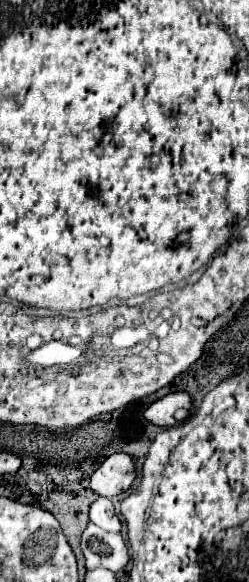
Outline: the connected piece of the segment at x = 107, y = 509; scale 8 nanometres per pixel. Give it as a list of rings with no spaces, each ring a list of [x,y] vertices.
[[[98,497],[92,505],[90,505],[90,521],[98,527],[102,527],[104,531],[120,531],[122,523],[114,513],[114,505],[110,499],[106,497]]]

